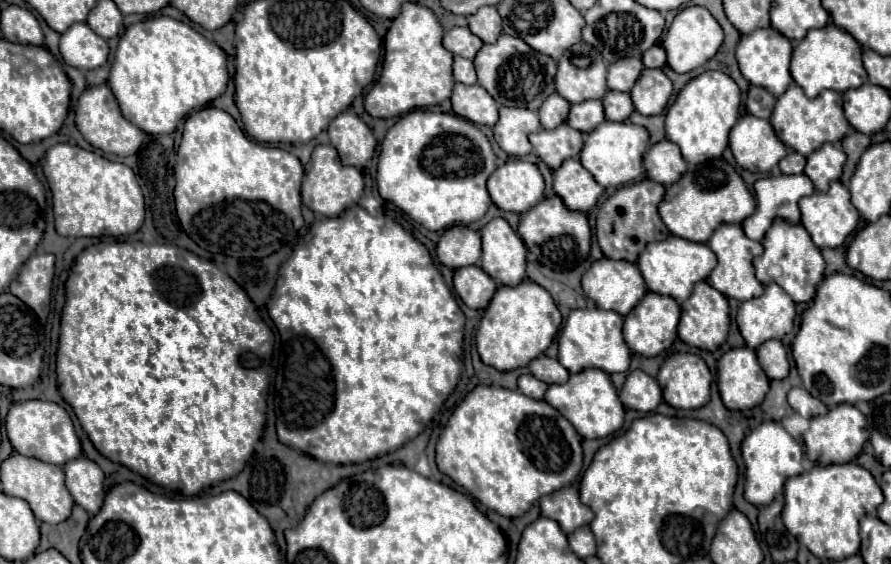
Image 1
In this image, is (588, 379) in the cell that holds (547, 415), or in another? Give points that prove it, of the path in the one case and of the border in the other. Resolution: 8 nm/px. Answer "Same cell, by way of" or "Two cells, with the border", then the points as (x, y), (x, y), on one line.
Two cells, with the border (543, 400), (546, 400), (554, 409), (557, 409), (570, 421), (583, 439)

